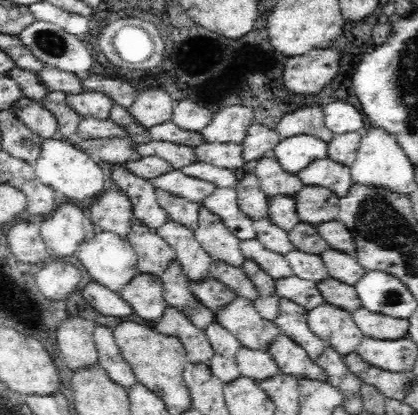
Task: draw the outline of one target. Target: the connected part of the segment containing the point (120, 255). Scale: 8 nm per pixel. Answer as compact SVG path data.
M96 232L87 241L79 243L74 254L79 258L92 281L118 292L138 273L138 256L133 246L117 233Z

